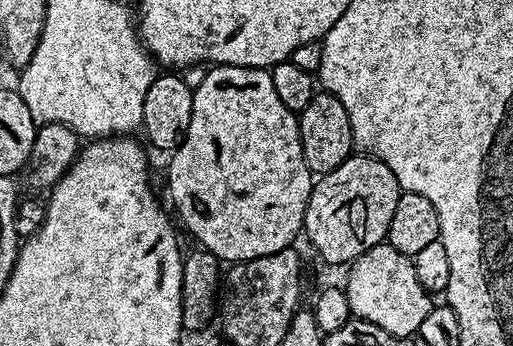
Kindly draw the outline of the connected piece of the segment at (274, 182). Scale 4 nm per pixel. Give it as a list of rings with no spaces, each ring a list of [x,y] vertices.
[[[212,66],[207,69],[202,82],[195,85],[193,91],[193,113],[190,114],[189,128],[185,130],[183,139],[171,153],[172,161],[168,164],[168,196],[176,207],[182,223],[188,227],[188,232],[197,240],[199,247],[212,252],[220,262],[237,262],[262,258],[276,251],[289,247],[297,235],[301,235],[304,227],[304,215],[308,199],[312,193],[314,173],[306,166],[306,158],[302,154],[302,138],[300,137],[300,122],[297,113],[282,106],[278,93],[274,91],[271,71],[267,68],[243,68],[242,66]]]

